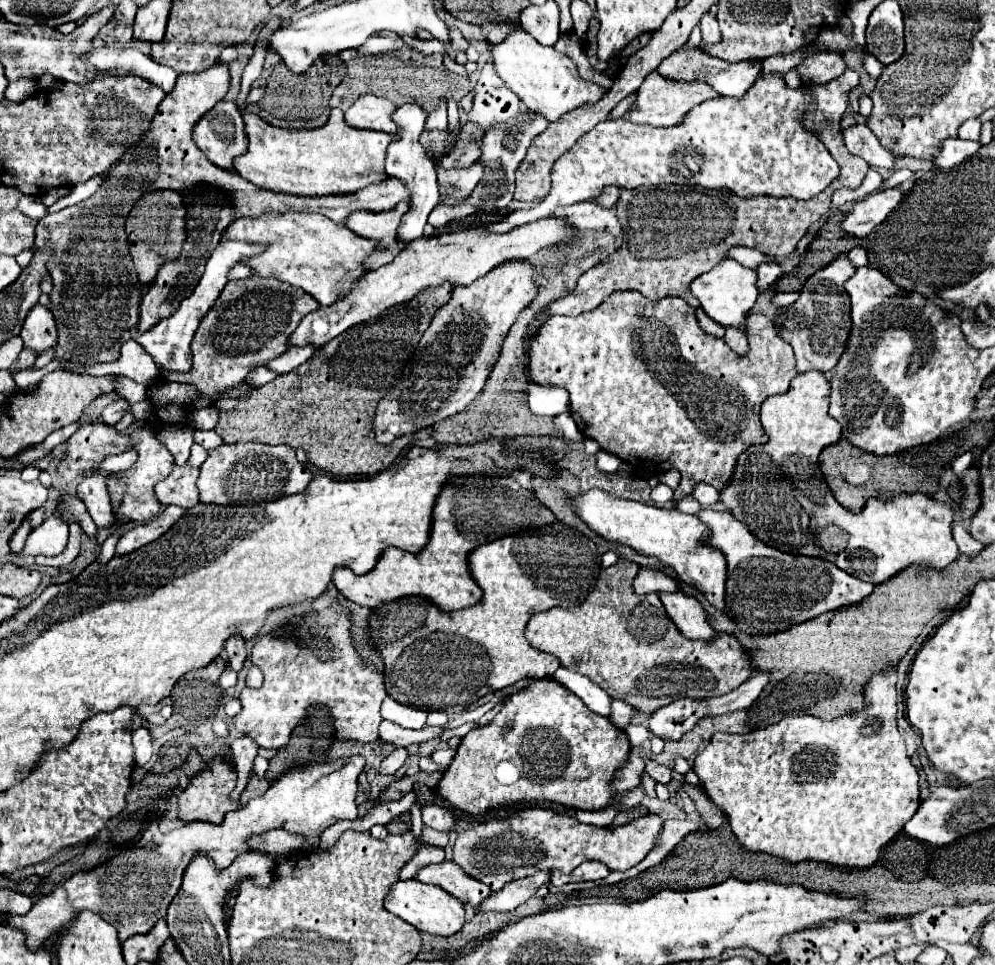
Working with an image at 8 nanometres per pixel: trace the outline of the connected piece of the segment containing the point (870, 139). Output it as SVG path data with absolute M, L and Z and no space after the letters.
M865 123L849 127L849 129L841 129L841 135L843 135L843 143L851 155L865 159L873 167L881 167L881 169L895 167L897 157L891 155L891 151L887 151L885 147L881 147L881 143L875 139L875 135L871 133L871 129Z

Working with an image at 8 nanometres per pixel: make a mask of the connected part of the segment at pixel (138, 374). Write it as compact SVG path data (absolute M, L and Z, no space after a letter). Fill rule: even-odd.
M131 339L121 347L121 357L113 363L95 363L95 365L79 365L66 361L63 369L75 373L85 373L91 376L123 375L141 385L153 385L159 381L159 369L155 367L151 355L143 351L143 347Z

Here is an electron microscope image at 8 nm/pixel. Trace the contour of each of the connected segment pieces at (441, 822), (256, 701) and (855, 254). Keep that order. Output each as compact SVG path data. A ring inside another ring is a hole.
M429 803L423 807L423 823L437 831L453 831L455 829L451 811L441 805L435 805L435 803Z
M323 595L319 601L313 603L305 615L285 615L287 609L281 609L275 619L271 621L271 631L263 631L263 635L253 639L253 653L251 661L257 665L263 675L265 683L261 689L249 689L245 687L239 695L243 703L243 711L233 717L233 727L251 737L259 747L267 749L279 749L289 743L289 737L295 727L299 727L309 707L325 705L329 707L333 725L335 725L335 737L341 741L359 741L359 743L371 743L379 739L379 723L381 723L381 703L387 697L383 675L377 673L377 667L373 661L361 659L353 635L351 635L351 611L337 601L337 597ZM277 625L283 625L283 631L275 631Z
M855 247L849 253L848 257L852 264L858 269L860 267L869 266L867 252L863 247Z

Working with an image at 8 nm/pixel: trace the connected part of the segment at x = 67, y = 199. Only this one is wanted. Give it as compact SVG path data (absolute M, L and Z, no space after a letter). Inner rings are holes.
M106 171L101 175L90 179L86 183L73 186L69 195L61 198L48 208L48 213L57 212L66 207L76 205L92 196L96 192L96 188L105 180L108 172L109 171Z

